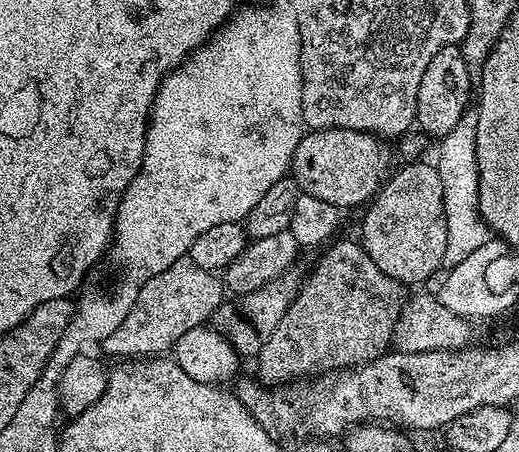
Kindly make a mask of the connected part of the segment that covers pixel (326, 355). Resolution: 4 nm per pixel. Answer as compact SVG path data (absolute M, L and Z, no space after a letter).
M358 240L339 241L336 245L332 245L327 247L330 247L329 249L322 250L324 253L316 263L315 270L309 275L306 274L289 311L281 315L277 331L273 331L265 347L261 347L257 355L257 362L259 361L257 377L260 382L274 382L276 386L281 386L296 379L310 379L341 369L355 369L359 365L382 357L392 348L395 324L405 304L403 282L385 275L385 271L381 271L381 267L377 267L377 263L369 259L369 255Z

